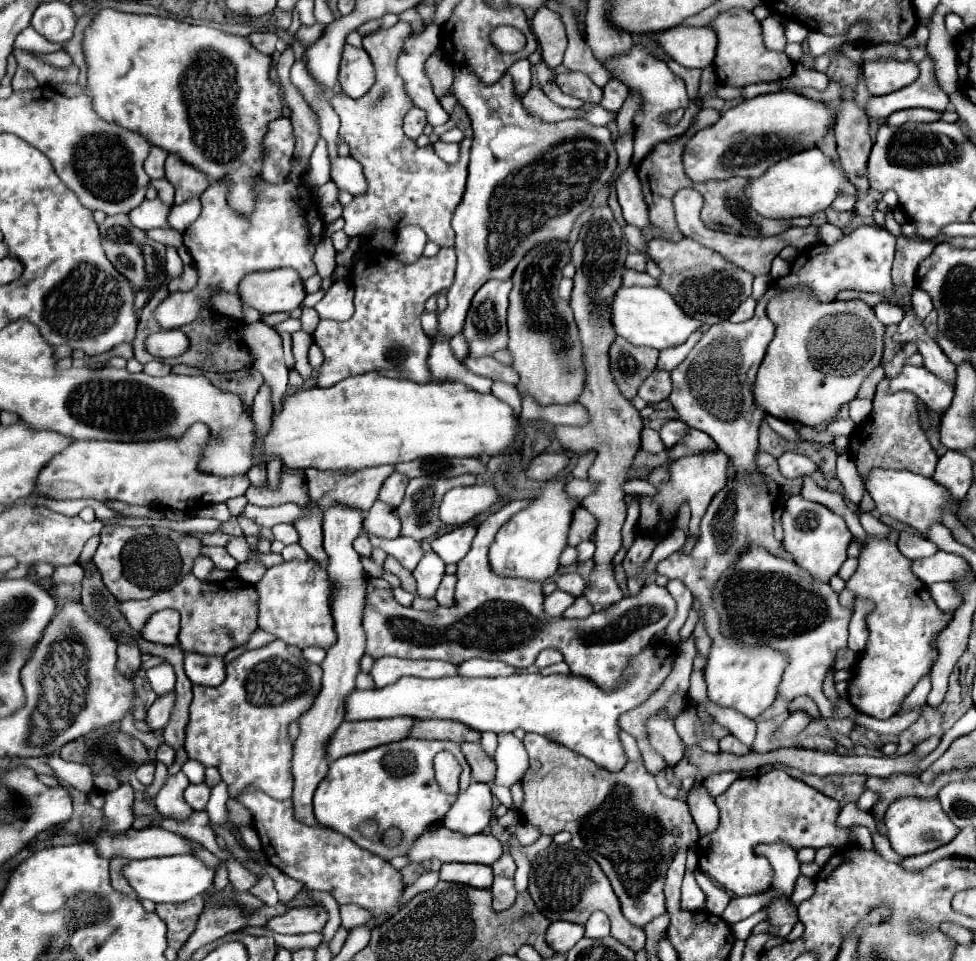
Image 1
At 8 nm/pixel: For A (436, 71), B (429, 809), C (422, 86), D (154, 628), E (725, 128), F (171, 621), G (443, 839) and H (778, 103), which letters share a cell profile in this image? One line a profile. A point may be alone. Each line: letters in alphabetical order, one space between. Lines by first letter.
A
B
C
D F
E H
G

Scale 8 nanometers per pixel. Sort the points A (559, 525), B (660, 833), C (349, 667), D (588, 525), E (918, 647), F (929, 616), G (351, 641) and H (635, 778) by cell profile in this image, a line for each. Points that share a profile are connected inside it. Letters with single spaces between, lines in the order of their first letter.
A
B H
C G
D
E F

